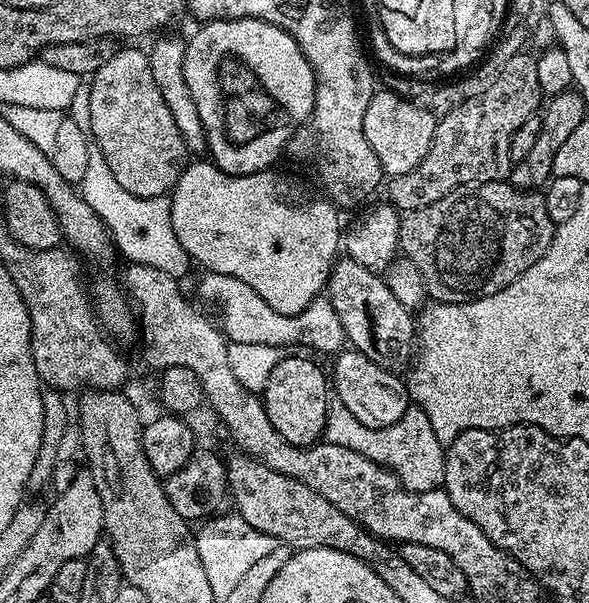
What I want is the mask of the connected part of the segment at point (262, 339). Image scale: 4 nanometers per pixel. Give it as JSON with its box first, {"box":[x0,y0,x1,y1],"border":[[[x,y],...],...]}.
{"box":[197,272,346,354],"border":[[[202,272],[197,289],[203,297],[218,299],[222,317],[219,323],[224,336],[230,342],[267,343],[270,346],[303,345],[323,353],[336,354],[346,342],[344,329],[331,301],[325,297],[316,298],[303,312],[295,316],[282,315],[269,307],[265,299],[248,284],[241,283],[235,276]]]}

